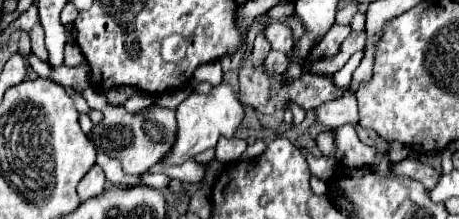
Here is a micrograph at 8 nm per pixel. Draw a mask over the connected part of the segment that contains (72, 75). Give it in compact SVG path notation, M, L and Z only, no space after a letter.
M82 61L76 67L58 67L52 73L52 81L60 83L60 85L70 85L78 93L84 93L86 87L90 85L90 69L88 69L86 61Z

